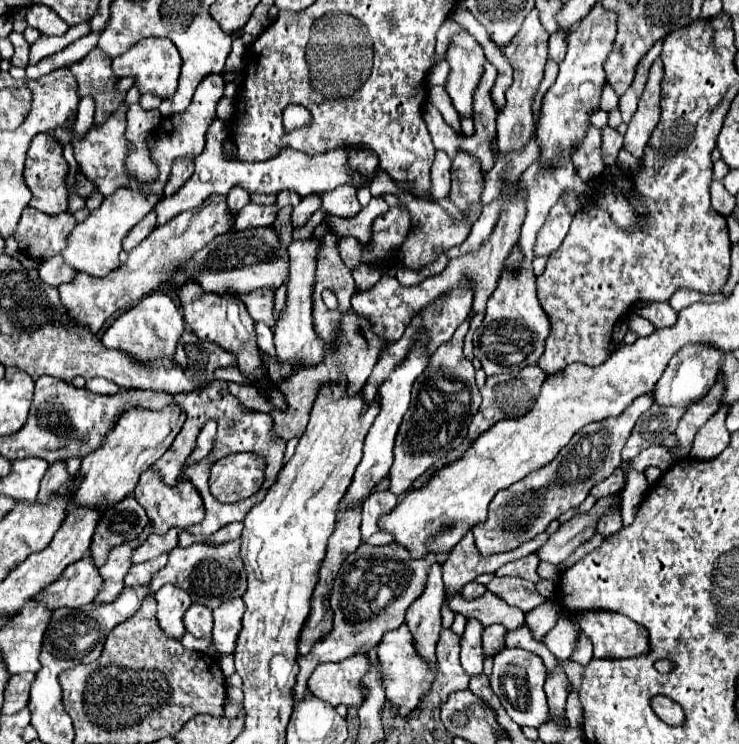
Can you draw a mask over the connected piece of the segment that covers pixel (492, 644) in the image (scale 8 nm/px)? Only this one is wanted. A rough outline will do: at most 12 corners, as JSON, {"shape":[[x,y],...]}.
{"shape":[[503,625],[484,629],[483,651],[497,653],[505,647]]}

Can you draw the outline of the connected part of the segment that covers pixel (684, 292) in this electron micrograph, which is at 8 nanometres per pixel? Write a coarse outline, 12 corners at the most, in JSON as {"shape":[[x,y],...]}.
{"shape":[[677,289],[669,305],[681,309],[701,301],[723,301],[723,295],[705,295],[691,289]]}

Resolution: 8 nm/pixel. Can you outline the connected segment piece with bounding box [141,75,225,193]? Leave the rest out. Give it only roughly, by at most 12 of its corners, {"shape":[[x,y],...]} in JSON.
{"shape":[[221,75],[197,87],[183,113],[147,137],[159,175],[141,187],[161,193],[177,157],[197,157],[223,97]]}

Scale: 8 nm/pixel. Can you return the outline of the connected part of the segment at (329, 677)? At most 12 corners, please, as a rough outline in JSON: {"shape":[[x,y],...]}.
{"shape":[[349,657],[313,671],[309,691],[359,707],[361,677],[375,657]]}

